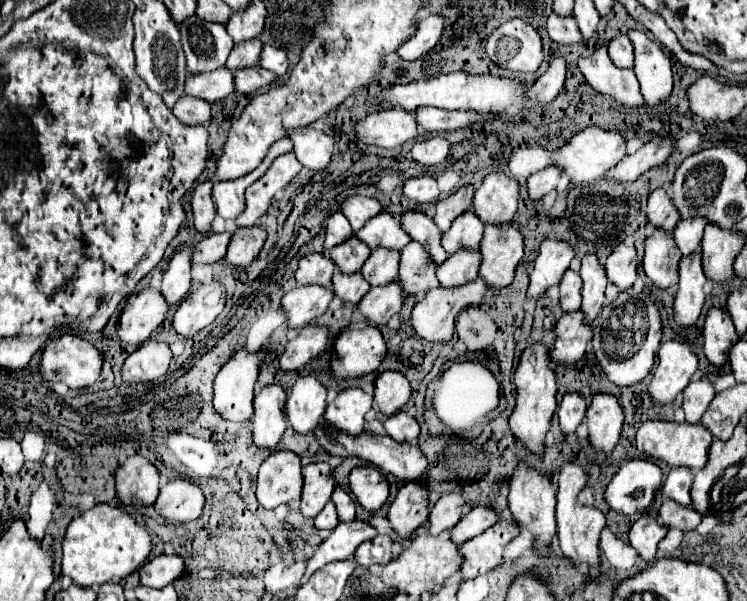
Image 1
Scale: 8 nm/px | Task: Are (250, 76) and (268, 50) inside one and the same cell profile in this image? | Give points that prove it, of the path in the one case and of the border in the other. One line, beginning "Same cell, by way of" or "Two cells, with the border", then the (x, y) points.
Two cells, with the border (258, 64), (260, 64), (261, 67), (264, 67), (265, 69), (272, 71), (274, 74), (277, 74), (279, 80)

